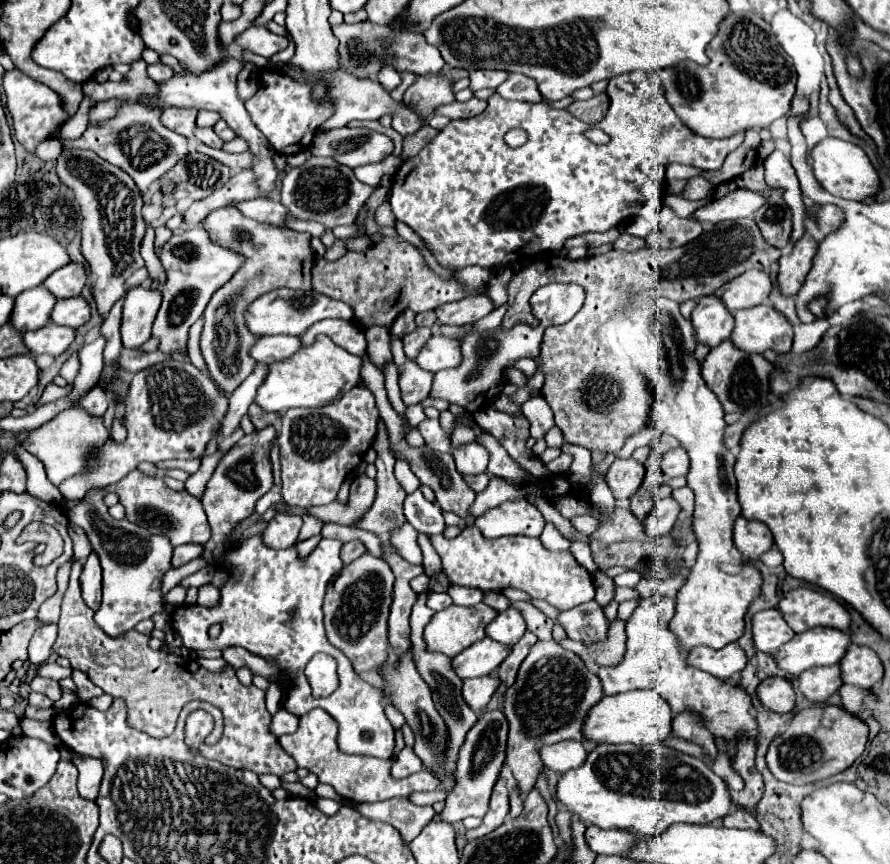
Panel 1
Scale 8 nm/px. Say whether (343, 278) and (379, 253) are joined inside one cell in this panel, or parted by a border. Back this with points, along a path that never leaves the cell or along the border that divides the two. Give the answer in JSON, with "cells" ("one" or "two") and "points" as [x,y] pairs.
{"cells":"one","points":[[365,269]]}

